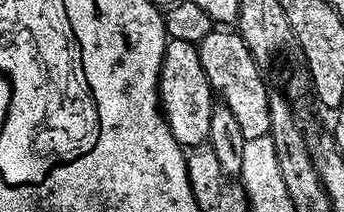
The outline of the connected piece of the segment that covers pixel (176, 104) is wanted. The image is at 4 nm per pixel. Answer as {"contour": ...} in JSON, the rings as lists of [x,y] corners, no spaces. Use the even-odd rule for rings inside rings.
{"contour":[[[174,38],[166,41],[161,71],[157,77],[157,97],[171,136],[175,136],[182,148],[208,143],[215,95],[207,80],[207,72],[203,72],[203,64],[199,61],[199,52],[194,43]]]}

